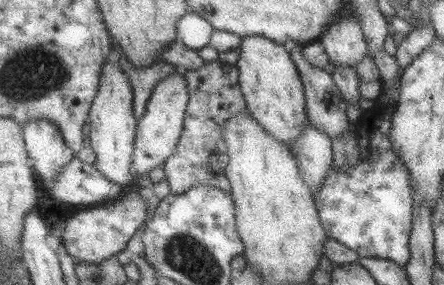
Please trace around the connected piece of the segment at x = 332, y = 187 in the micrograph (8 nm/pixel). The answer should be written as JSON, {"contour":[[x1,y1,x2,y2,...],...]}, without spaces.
{"contour":[[375,103,374,106,363,112,360,123,355,127,357,141,361,152,360,163,349,170,341,170,332,164,329,177,321,186,315,197,317,209,323,226,327,229,327,238,344,244,357,252,360,257,387,258,398,266,404,267,410,258,409,240,413,227,416,202,413,187,410,185,410,176,402,161,391,149,389,130,393,108]]}

